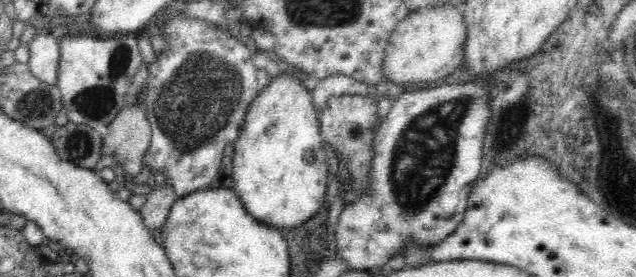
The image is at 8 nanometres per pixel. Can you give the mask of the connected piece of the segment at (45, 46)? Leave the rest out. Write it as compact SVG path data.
M39 31L28 44L28 67L35 77L54 84L56 82L58 61L60 56L59 41Z

